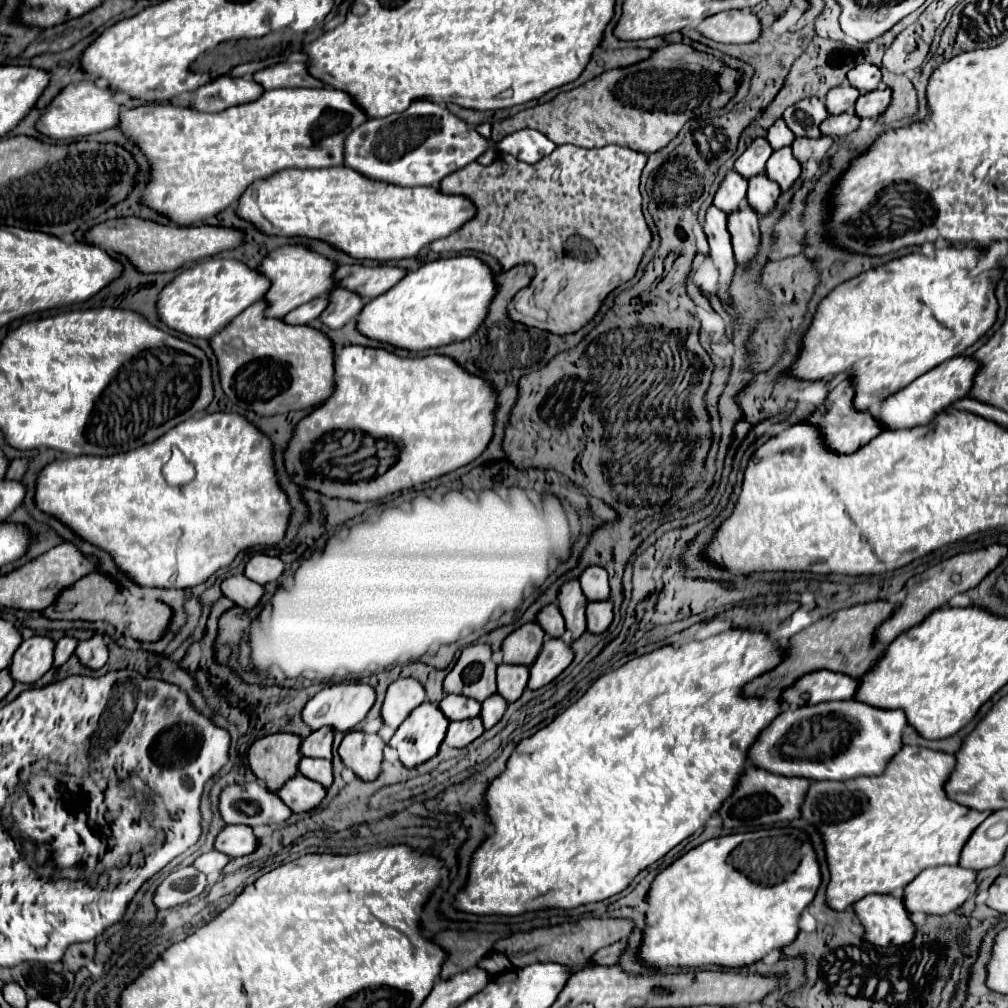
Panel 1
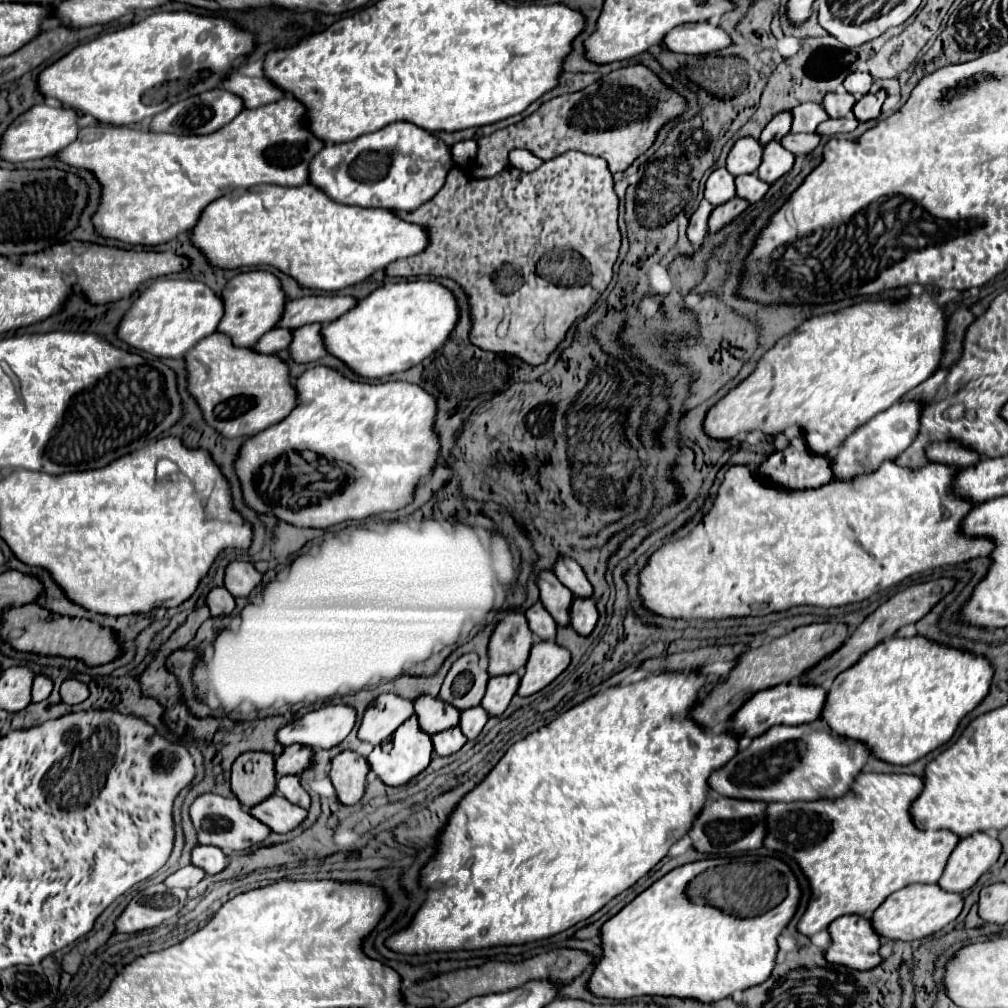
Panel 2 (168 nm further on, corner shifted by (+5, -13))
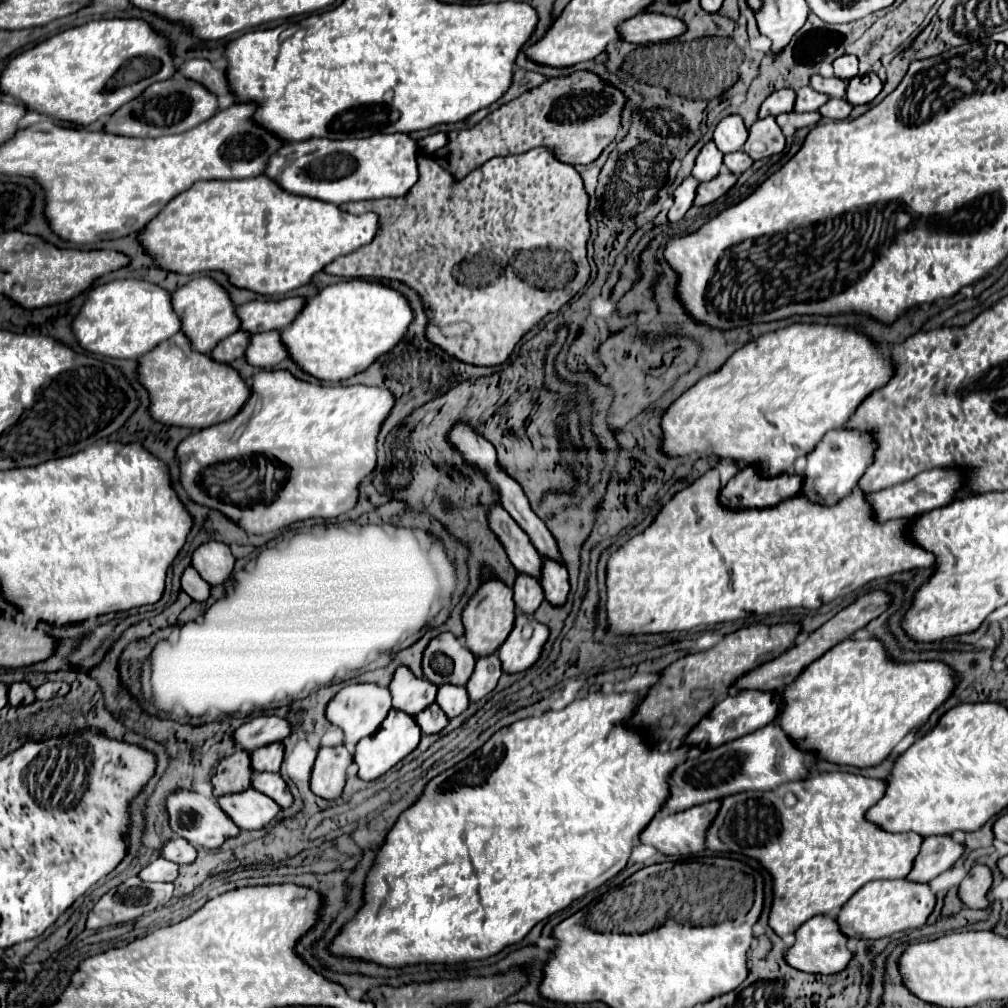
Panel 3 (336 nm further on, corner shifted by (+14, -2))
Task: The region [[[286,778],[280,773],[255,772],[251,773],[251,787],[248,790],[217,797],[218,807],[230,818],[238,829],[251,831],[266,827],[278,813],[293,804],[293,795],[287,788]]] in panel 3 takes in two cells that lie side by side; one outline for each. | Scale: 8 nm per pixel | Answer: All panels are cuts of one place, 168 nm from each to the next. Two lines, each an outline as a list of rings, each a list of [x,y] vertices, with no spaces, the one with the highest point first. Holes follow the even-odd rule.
[[[255,771],[251,773],[251,787],[254,791],[269,796],[281,810],[293,804],[293,795],[286,783],[286,778],[281,777],[280,773]]]
[[[252,787],[248,788],[248,790],[226,794],[216,799],[218,807],[222,809],[222,812],[226,813],[231,823],[234,823],[235,827],[238,827],[241,831],[260,830],[266,827],[281,811],[278,804],[274,803],[274,800],[269,796],[262,795],[261,792],[254,791]]]

